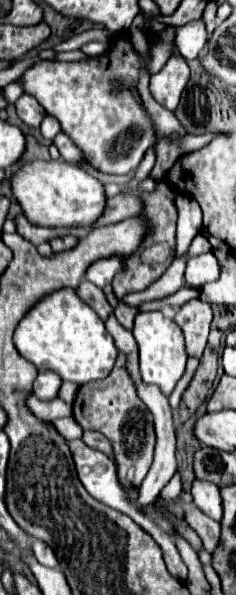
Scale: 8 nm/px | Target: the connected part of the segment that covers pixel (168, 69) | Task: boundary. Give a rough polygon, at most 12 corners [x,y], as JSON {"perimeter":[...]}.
{"perimeter":[[170,57],[150,77],[152,97],[176,109],[190,69],[182,57]]}

